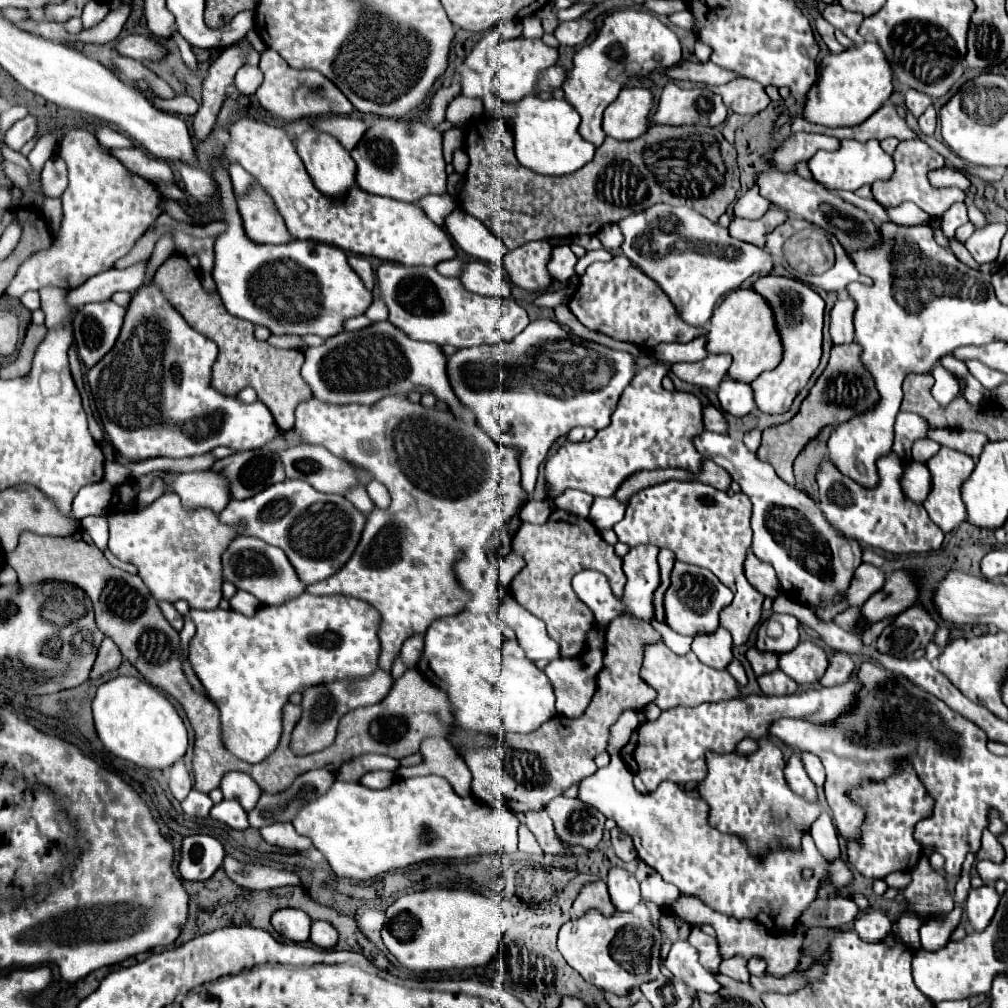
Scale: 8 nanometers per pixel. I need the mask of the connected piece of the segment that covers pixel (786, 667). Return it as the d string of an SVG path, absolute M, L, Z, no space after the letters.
M804 641L796 649L782 653L778 663L778 669L782 669L782 673L786 673L798 685L818 683L826 673L826 667L826 651L814 641Z

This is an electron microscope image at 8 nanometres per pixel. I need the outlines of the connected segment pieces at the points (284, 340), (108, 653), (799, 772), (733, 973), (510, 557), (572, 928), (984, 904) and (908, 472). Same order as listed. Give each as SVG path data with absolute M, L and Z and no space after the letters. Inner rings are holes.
M282 335L282 337L268 337L266 339L270 345L278 347L278 349L298 349L298 351L304 351L306 349L306 343L296 337L296 335Z
M104 639L102 645L100 645L96 663L94 663L94 667L92 667L90 679L98 679L98 677L102 677L102 675L108 673L108 671L118 669L120 663L122 663L122 655L118 653L118 647L114 645L112 639Z
M792 753L790 759L786 761L784 777L786 777L786 783L790 785L790 789L794 789L794 793L798 793L800 797L806 797L806 801L818 801L816 787L810 781L810 777L806 775L798 753Z
M730 957L730 959L724 959L722 965L720 965L720 973L722 975L728 975L736 981L748 981L750 973L746 969L746 959L744 957Z
M511 546L510 552L506 557L502 557L502 563L500 563L500 583L504 583L508 587L512 577L516 575L516 571L522 569L522 565L524 565L522 555Z
M592 909L578 919L570 919L558 933L558 951L564 961L590 985L616 995L628 995L632 987L640 987L660 975L660 945L662 933L632 913L604 917Z
M982 885L980 889L970 889L966 899L966 917L976 931L982 931L988 927L998 907L998 901L1000 901L1000 895L996 893L994 885Z
M910 461L902 473L902 491L910 501L922 503L930 493L930 473L924 463Z

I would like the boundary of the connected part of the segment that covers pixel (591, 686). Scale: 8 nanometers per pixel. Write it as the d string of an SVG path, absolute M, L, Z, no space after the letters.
M596 625L594 629L590 629L590 633L586 633L586 649L580 655L552 661L544 669L548 673L550 683L554 685L556 711L560 715L580 717L584 713L584 709L588 707L588 703L596 691L596 675L602 669L602 651L604 651L604 631L602 631L602 627Z

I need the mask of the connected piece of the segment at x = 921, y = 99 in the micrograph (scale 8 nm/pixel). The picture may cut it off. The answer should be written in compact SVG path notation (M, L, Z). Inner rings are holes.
M912 89L906 91L906 107L910 109L910 113L914 117L918 117L930 103L932 103L932 99L926 97L924 93L918 93L918 91L912 91Z

